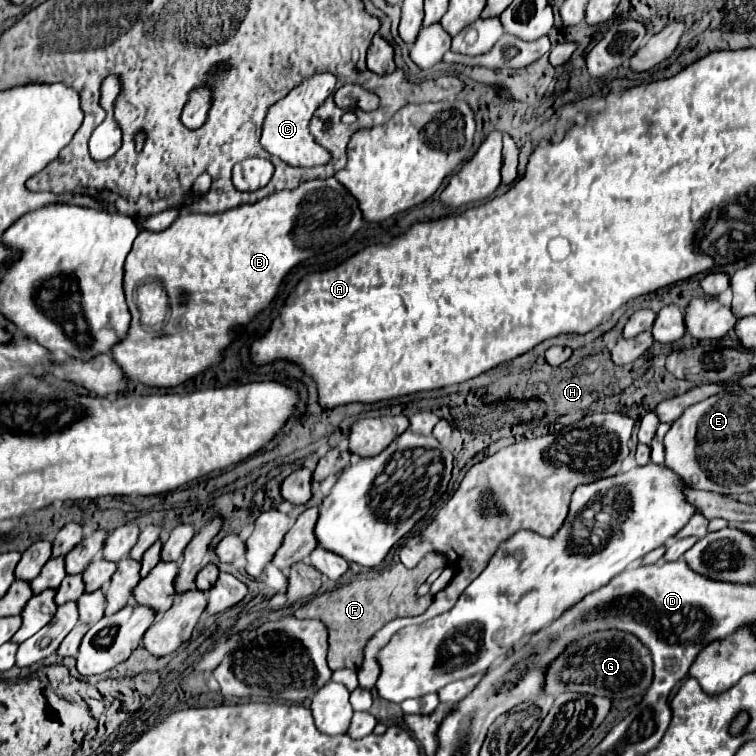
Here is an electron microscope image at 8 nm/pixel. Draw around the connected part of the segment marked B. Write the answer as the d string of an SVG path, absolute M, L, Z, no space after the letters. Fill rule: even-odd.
M328 177L304 181L296 189L282 189L256 203L232 207L222 213L186 213L164 231L142 229L124 263L124 291L128 301L132 301L134 287L142 279L162 279L172 301L170 317L162 329L164 337L158 337L158 333L144 333L138 325L138 317L132 317L126 337L110 349L110 357L130 381L148 387L176 387L184 383L222 359L222 351L230 343L230 327L248 323L260 309L264 309L278 293L284 275L294 265L322 253L332 241L350 239L362 223L358 201L334 177Z

